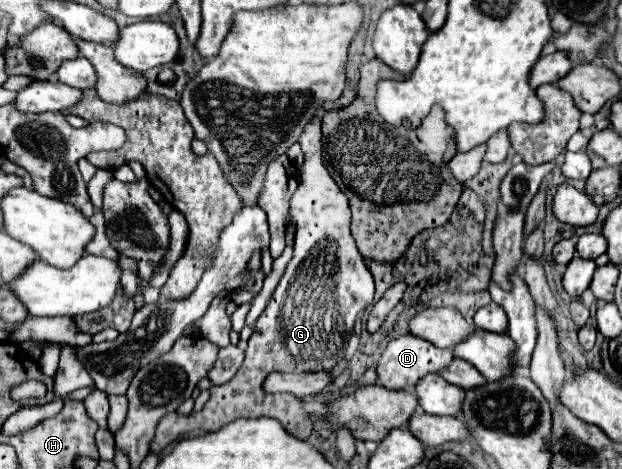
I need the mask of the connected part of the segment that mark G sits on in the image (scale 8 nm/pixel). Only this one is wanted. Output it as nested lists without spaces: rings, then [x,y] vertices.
[[[318,114],[312,118],[308,128],[304,128],[298,142],[304,152],[304,164],[298,168],[300,184],[290,200],[290,214],[296,222],[294,256],[254,326],[244,364],[228,384],[210,388],[210,400],[200,412],[192,412],[188,418],[180,418],[178,412],[164,416],[156,426],[156,436],[150,444],[152,452],[168,450],[178,436],[190,430],[214,432],[238,418],[268,416],[280,420],[284,430],[298,440],[310,436],[312,422],[308,422],[308,416],[302,412],[302,400],[290,394],[268,394],[262,390],[262,382],[274,370],[326,370],[344,360],[354,320],[358,312],[374,300],[374,280],[354,244],[354,238],[350,236],[348,198],[322,164],[322,132]]]

